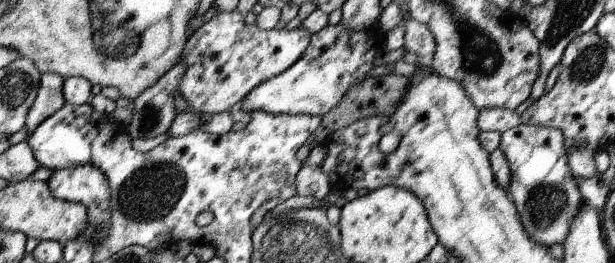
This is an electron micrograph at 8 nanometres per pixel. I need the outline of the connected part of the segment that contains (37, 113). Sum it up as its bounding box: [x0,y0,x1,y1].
[26,73,65,140]

